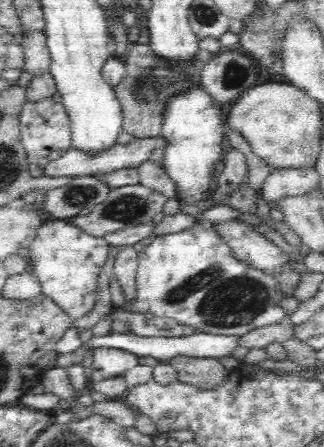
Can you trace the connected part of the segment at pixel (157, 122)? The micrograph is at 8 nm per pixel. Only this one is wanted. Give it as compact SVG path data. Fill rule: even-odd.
M132 44L124 57L124 79L113 88L122 110L122 130L140 139L160 136L168 103L180 93L201 88L201 73L209 61L209 56L196 51L190 61L174 63L156 55L149 44Z

